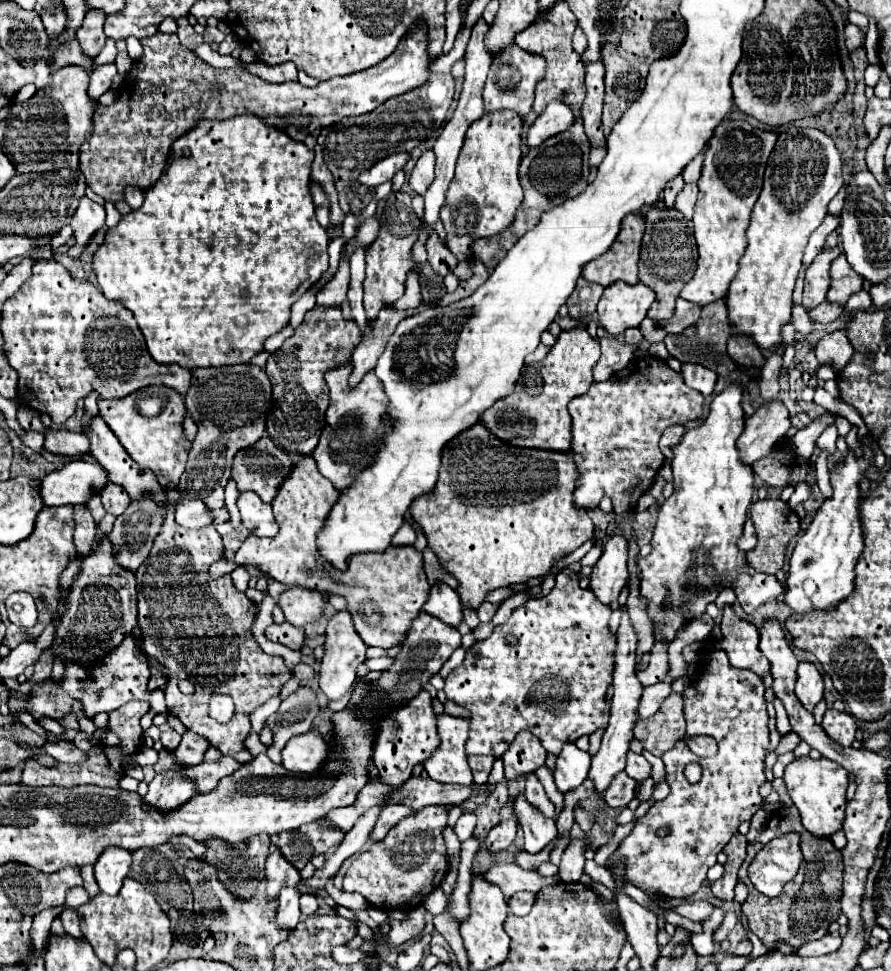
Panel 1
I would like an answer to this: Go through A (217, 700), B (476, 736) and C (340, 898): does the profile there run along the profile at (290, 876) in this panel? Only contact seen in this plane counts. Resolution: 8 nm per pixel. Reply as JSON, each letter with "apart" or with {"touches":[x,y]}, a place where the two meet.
{"A":"apart","B":"apart","C":"apart"}

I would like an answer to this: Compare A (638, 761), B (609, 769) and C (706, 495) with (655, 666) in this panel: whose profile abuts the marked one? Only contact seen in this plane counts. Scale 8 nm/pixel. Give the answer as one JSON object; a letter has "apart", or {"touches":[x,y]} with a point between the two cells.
{"A":"apart","B":{"touches":[639,680]},"C":{"touches":[662,639]}}

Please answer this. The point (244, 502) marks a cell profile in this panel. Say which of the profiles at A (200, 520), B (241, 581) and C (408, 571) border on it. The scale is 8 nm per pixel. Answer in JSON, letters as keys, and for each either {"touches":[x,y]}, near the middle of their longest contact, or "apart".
{"A":"apart","B":"apart","C":{"touches":[275,521]}}

